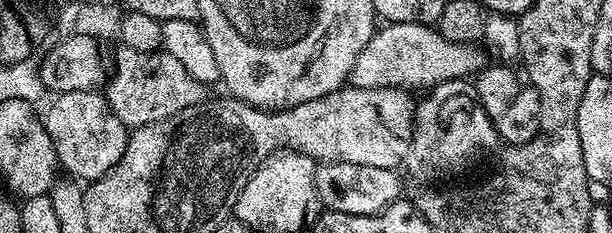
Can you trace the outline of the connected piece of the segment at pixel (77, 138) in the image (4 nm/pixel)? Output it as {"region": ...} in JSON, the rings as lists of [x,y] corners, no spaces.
{"region":[[[96,89],[58,94],[49,111],[44,111],[45,130],[51,136],[58,163],[70,170],[77,180],[104,178],[106,172],[123,156],[129,143],[130,131],[115,116],[104,93]]]}

